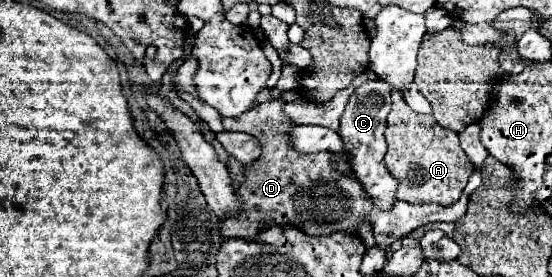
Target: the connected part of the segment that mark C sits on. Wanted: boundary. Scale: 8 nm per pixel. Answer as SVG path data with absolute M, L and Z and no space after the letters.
M380 77L364 81L350 95L348 105L340 117L340 129L338 129L338 135L342 137L342 141L346 145L346 153L352 155L354 175L362 181L366 193L374 199L374 203L380 209L388 209L396 201L396 185L398 185L398 179L394 179L382 163L382 159L386 155L386 141L384 141L386 117L388 117L390 105L392 105L390 91L392 91L392 87Z

